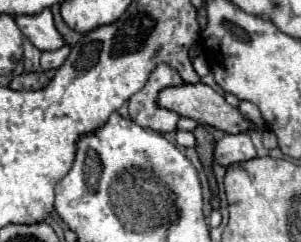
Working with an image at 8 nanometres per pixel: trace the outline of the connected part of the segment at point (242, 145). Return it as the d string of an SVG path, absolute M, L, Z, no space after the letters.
M225 134L217 144L215 144L215 160L221 166L229 166L235 162L243 162L249 158L255 158L255 146L249 138L249 134Z

